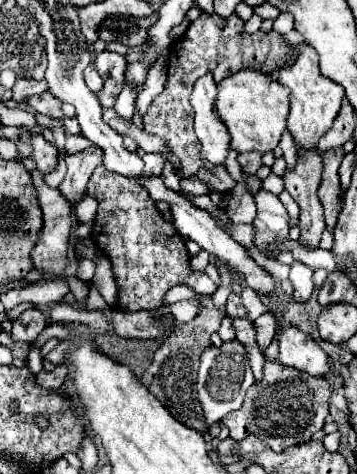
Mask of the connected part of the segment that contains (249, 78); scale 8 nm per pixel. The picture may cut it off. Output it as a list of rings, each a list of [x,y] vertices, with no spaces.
[[[248,69],[238,71],[218,83],[216,111],[230,133],[232,147],[238,153],[266,153],[278,145],[280,135],[286,129],[286,117],[290,111],[290,91],[270,75]]]

